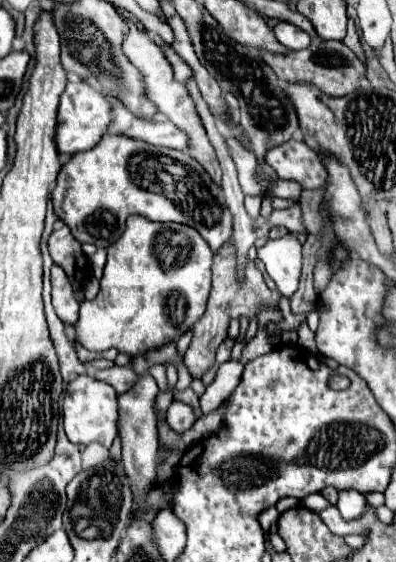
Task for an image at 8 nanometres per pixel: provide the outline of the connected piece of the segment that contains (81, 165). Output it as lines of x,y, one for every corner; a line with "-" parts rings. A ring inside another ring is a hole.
106,133
94,149
76,153
62,165
52,203
56,215
80,243
92,243
102,249
122,237
128,215
190,225
208,241
214,253
232,239
232,213
224,203
224,193
194,157
114,133
-
100,211
102,215
96,215

